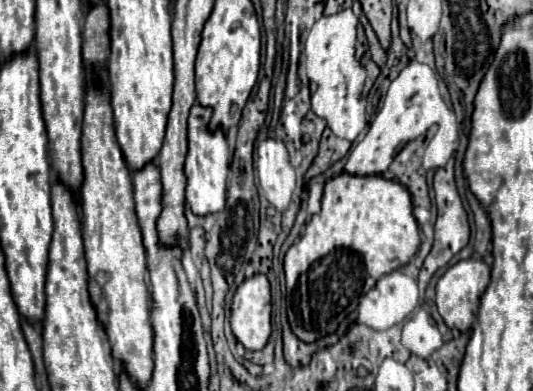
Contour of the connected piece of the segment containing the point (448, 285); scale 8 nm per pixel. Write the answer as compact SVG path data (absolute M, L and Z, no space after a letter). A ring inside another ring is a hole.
M464 259L458 261L456 265L452 265L436 283L436 305L438 311L444 319L444 323L450 329L458 329L458 331L468 331L470 325L476 319L476 309L478 309L478 301L480 295L486 291L488 283L490 283L490 265L484 263L482 259Z

